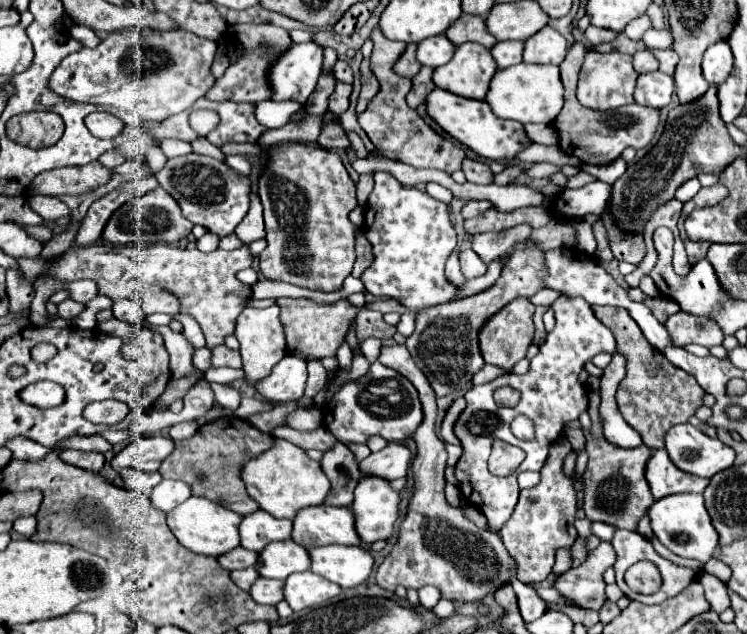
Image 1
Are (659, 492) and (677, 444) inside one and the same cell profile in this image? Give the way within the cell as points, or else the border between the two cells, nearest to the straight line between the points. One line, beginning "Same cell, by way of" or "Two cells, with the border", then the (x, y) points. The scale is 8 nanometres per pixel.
Two cells, with the border (664, 448), (667, 455), (669, 455), (669, 459), (674, 463), (674, 466), (678, 467), (678, 470), (686, 471), (686, 474), (710, 478)

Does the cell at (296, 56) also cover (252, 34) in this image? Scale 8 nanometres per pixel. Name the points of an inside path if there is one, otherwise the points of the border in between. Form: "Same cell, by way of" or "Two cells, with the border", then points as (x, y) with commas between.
Two cells, with the border (272, 100), (269, 79), (270, 68), (277, 62), (278, 56), (281, 56), (282, 52), (289, 50), (294, 44)

